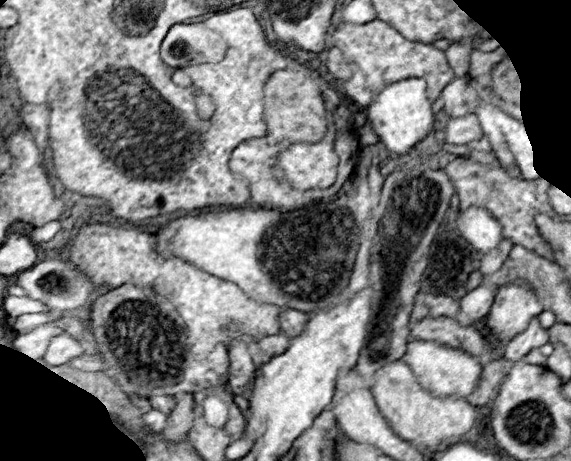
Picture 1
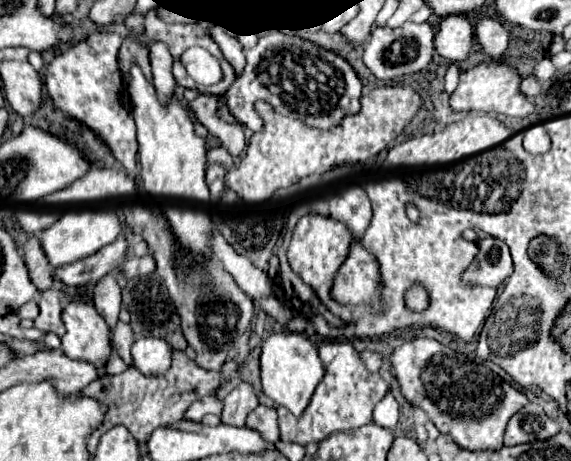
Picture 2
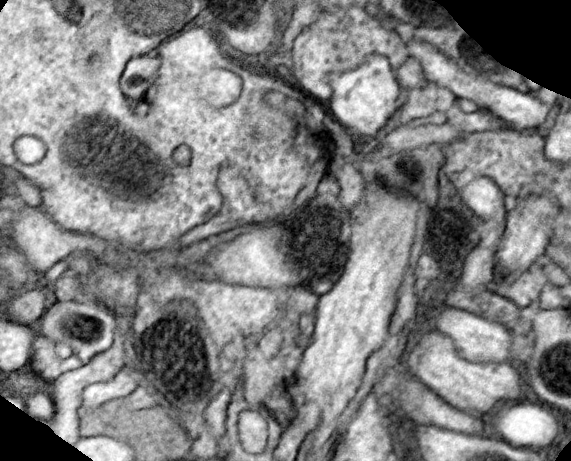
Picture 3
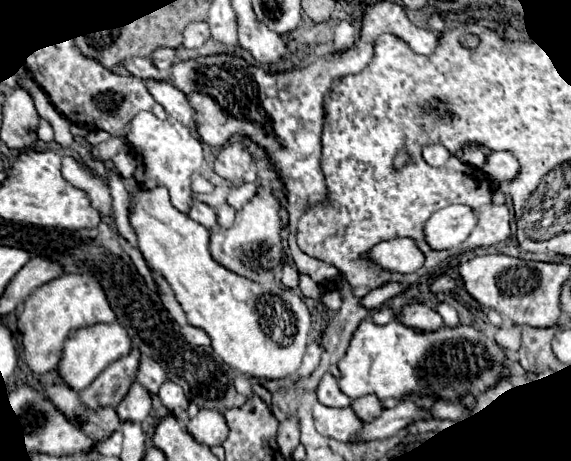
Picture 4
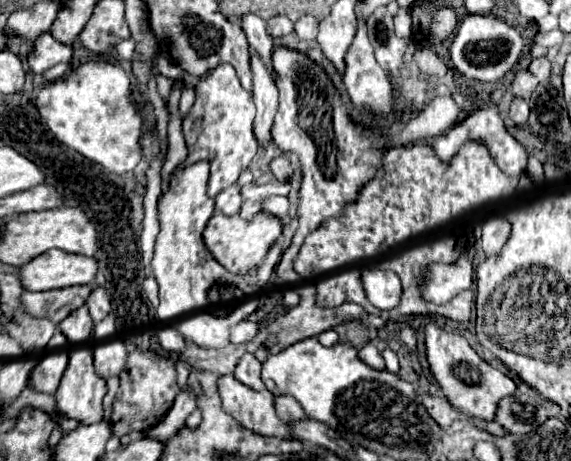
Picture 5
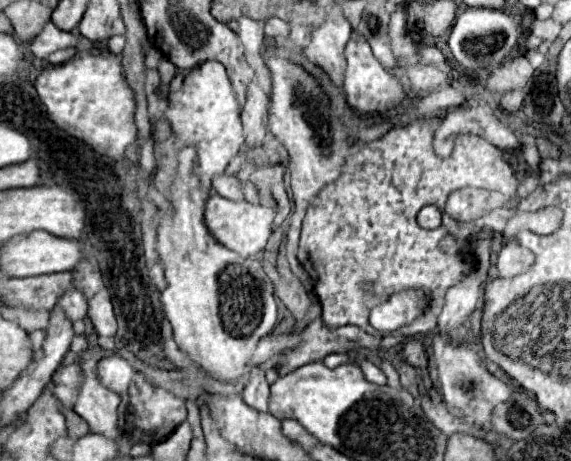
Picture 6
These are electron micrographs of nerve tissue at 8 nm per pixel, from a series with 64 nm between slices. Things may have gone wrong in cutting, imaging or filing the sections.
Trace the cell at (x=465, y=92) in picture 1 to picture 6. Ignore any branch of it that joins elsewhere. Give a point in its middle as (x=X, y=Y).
(x=290, y=428)

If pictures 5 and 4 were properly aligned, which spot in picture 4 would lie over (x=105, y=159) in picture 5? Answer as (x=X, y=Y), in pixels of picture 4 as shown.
(x=72, y=223)

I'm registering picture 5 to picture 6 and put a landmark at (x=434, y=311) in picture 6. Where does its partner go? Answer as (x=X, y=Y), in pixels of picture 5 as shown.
(x=428, y=289)

